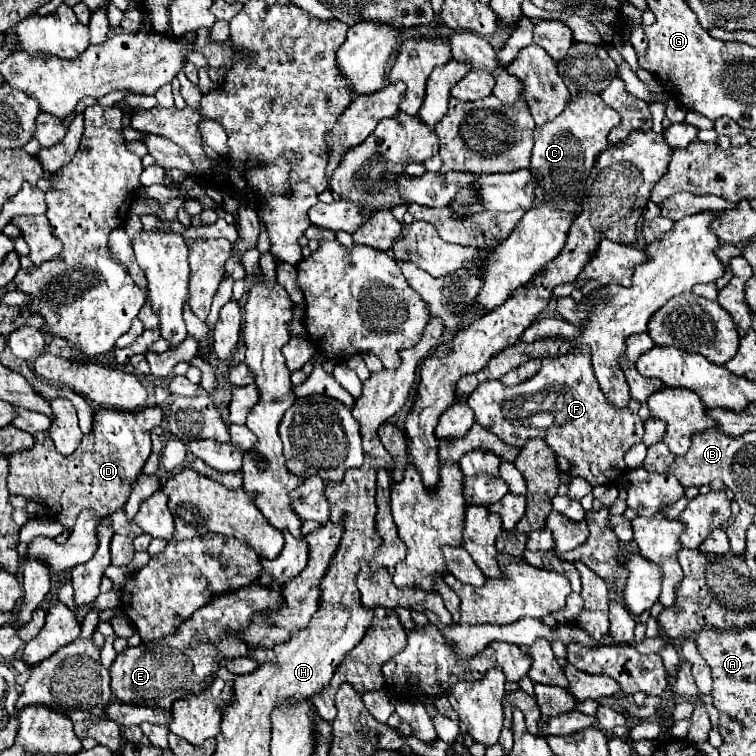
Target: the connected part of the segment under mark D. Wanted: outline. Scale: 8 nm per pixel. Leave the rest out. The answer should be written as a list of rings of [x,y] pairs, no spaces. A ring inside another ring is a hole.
[[[150,406],[136,412],[100,408],[94,414],[94,432],[84,436],[72,456],[60,456],[48,434],[34,434],[34,446],[10,456],[10,494],[26,498],[40,496],[48,518],[72,528],[76,516],[92,508],[102,518],[112,516],[130,496],[136,476],[142,472],[150,456],[150,430],[162,424],[160,406]]]

